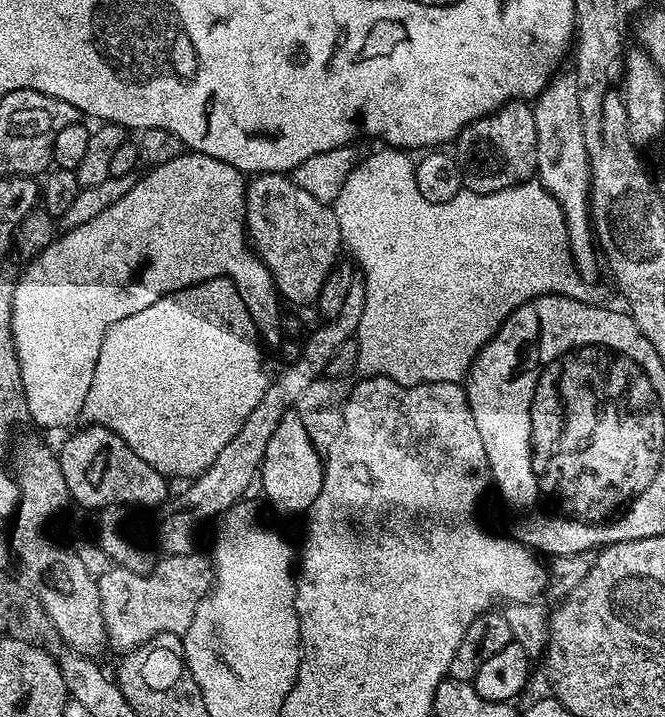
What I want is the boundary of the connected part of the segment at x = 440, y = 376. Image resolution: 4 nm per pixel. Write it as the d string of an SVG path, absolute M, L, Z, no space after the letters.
M380 146L353 168L346 178L338 198L334 202L334 211L338 218L338 230L343 247L352 251L351 259L364 273L362 279L367 286L366 310L362 310L362 322L358 322L358 330L354 337L356 344L356 368L361 377L385 376L399 384L429 384L430 382L460 382L467 377L477 352L485 348L494 338L500 325L518 310L518 306L527 300L539 296L573 296L575 300L587 301L588 288L584 285L585 277L576 269L576 263L570 250L570 238L566 234L566 218L562 214L562 206L538 182L529 182L510 186L506 190L498 190L490 194L462 190L450 198L450 202L430 202L422 198L422 190L418 190L416 181L416 164L407 151L399 148Z

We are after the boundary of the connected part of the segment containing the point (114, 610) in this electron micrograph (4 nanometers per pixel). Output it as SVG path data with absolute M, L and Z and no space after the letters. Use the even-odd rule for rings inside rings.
M199 551L181 556L163 557L158 574L143 576L117 566L109 572L99 573L100 605L104 625L108 631L107 647L117 654L132 652L138 646L163 632L183 637L194 619L198 604L212 589L213 562Z

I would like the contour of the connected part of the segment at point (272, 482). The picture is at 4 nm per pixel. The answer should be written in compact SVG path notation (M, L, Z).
M289 410L286 414L282 414L278 426L274 426L274 434L270 434L270 442L266 442L266 454L262 458L258 469L258 484L264 487L265 498L272 503L274 511L281 512L284 516L292 516L295 512L307 513L308 508L314 502L314 498L318 498L318 490L322 490L323 477L322 452L312 444L301 413L296 410Z

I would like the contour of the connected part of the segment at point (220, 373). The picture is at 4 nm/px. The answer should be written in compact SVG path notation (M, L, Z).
M207 280L192 288L172 292L169 296L158 298L154 306L146 306L146 310L138 310L138 314L130 314L130 318L122 318L122 322L114 322L114 326L110 326L106 338L102 338L102 350L98 350L98 366L94 366L94 382L90 382L90 394L86 394L83 419L88 424L101 424L103 428L109 428L111 432L121 436L130 450L134 450L134 454L142 458L142 462L150 462L150 466L154 466L154 470L164 476L201 476L214 462L216 455L230 442L230 438L238 434L238 430L244 425L246 418L250 418L254 406L262 402L262 394L268 389L270 376L264 373L264 360L260 357L259 347L261 345L254 335L251 319L231 280Z

